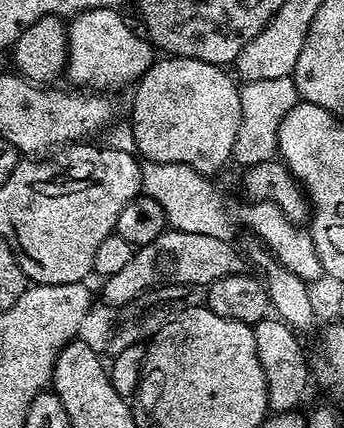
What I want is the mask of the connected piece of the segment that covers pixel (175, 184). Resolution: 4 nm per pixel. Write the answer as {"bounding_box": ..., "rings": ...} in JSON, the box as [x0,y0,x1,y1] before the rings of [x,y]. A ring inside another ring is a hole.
{"bounding_box":[140,163,236,240],"rings":[[[149,163],[140,169],[140,185],[143,194],[154,197],[168,218],[168,227],[182,233],[202,233],[205,237],[235,240],[236,223],[230,212],[224,208],[213,180],[198,177],[195,169],[185,163]]]}

